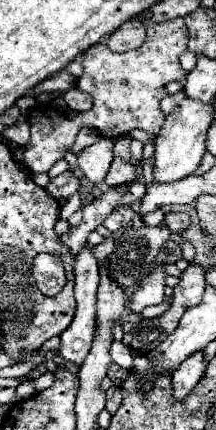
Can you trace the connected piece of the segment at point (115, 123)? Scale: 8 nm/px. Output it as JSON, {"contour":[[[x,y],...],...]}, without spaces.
{"contour":[[[150,16],[144,18],[144,28],[146,28],[146,40],[138,50],[114,54],[104,44],[94,44],[82,54],[84,74],[76,80],[76,88],[88,92],[94,98],[94,104],[88,112],[80,112],[76,118],[64,118],[60,112],[50,110],[46,106],[36,106],[32,110],[30,114],[32,134],[40,134],[40,136],[30,138],[24,150],[24,162],[34,174],[48,172],[56,160],[64,158],[64,152],[74,144],[76,132],[84,126],[98,130],[106,138],[124,136],[128,130],[134,128],[144,130],[150,136],[158,134],[160,126],[164,124],[160,100],[166,96],[166,84],[172,80],[182,80],[186,76],[178,58],[180,54],[186,52],[188,30],[184,26],[184,18],[154,22]]]}

